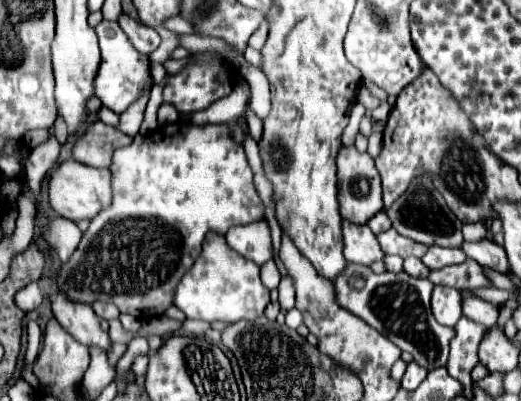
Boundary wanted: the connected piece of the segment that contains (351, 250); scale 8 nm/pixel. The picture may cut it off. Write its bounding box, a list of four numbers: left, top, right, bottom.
[342,219,384,265]

